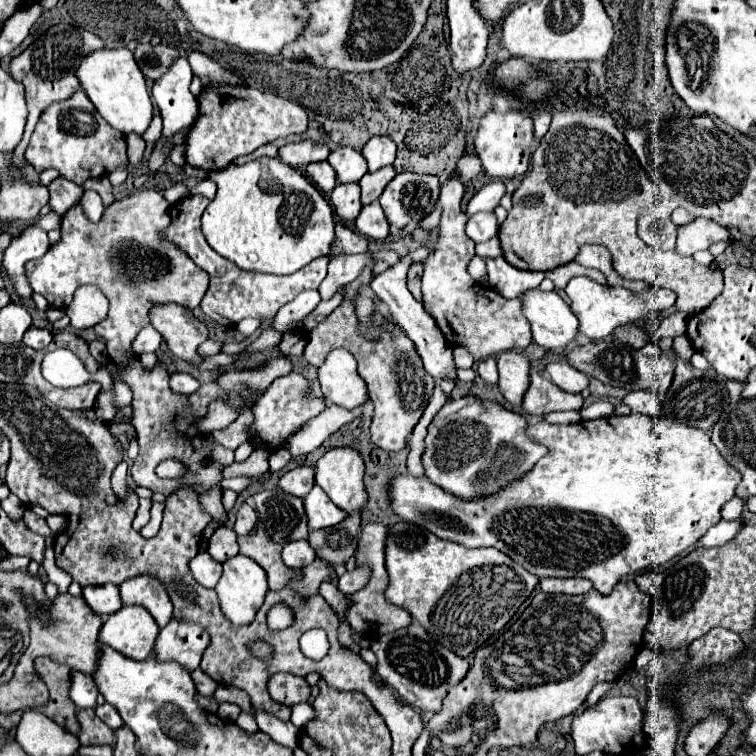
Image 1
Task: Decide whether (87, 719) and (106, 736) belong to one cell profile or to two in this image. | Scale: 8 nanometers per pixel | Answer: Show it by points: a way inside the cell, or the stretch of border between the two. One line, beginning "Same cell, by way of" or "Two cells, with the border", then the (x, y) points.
Same cell, by way of (101, 732)

